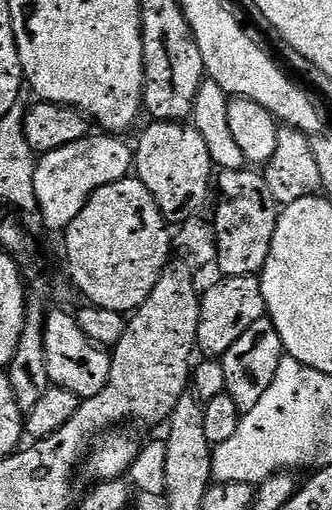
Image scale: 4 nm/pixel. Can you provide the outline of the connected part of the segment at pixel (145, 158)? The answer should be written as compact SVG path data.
M151 121L150 127L136 142L133 169L136 177L146 185L148 192L156 200L160 212L167 223L181 224L195 217L198 210L212 194L212 163L208 148L204 145L204 136L186 122Z

